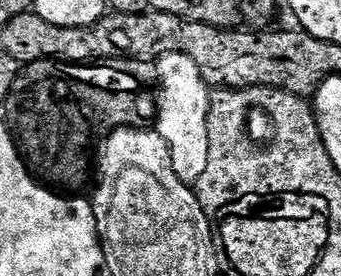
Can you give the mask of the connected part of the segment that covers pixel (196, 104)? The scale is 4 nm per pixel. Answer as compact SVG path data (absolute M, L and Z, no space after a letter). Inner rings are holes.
M169 53L157 58L160 96L156 131L168 143L172 155L172 171L184 184L197 186L200 175L208 168L208 107L211 86L200 75L200 67L183 53Z

